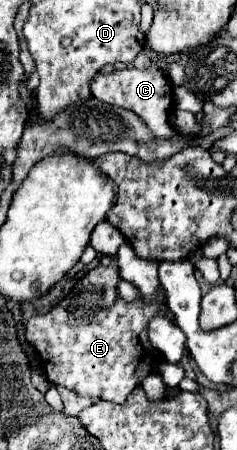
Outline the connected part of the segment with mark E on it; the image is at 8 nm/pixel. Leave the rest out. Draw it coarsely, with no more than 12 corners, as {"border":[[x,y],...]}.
{"border":[[117,258],[75,282],[27,340],[47,380],[123,404],[161,354],[151,302],[117,294]]}

